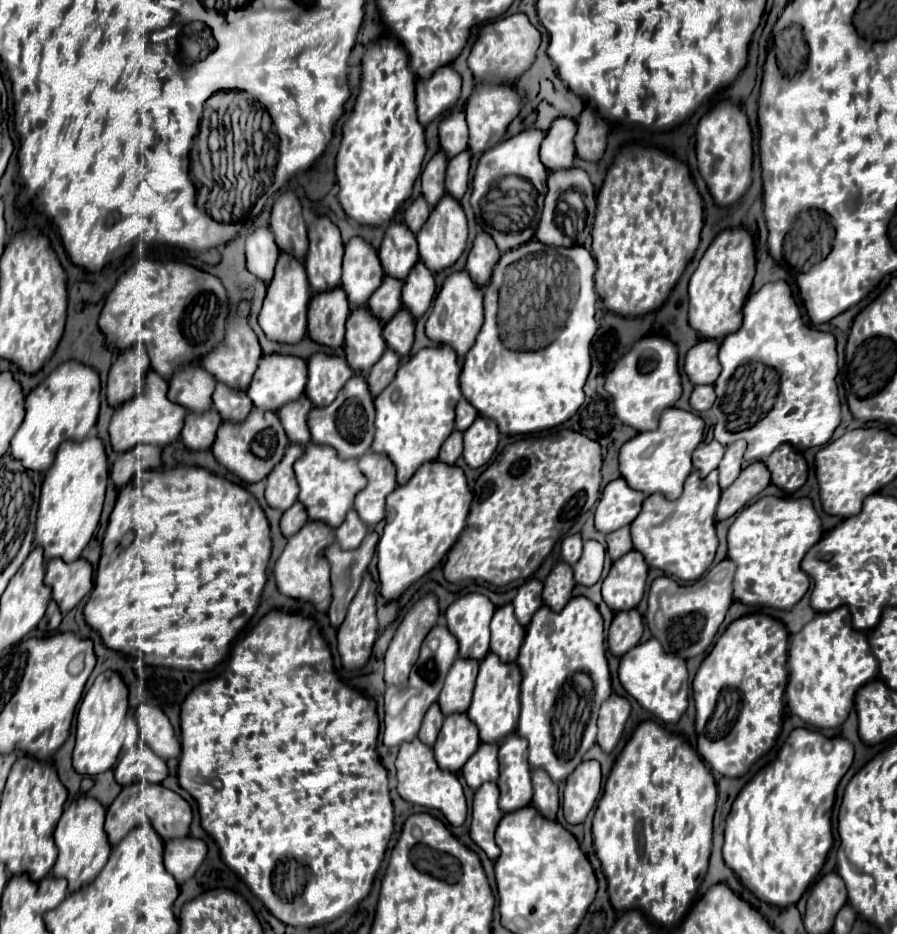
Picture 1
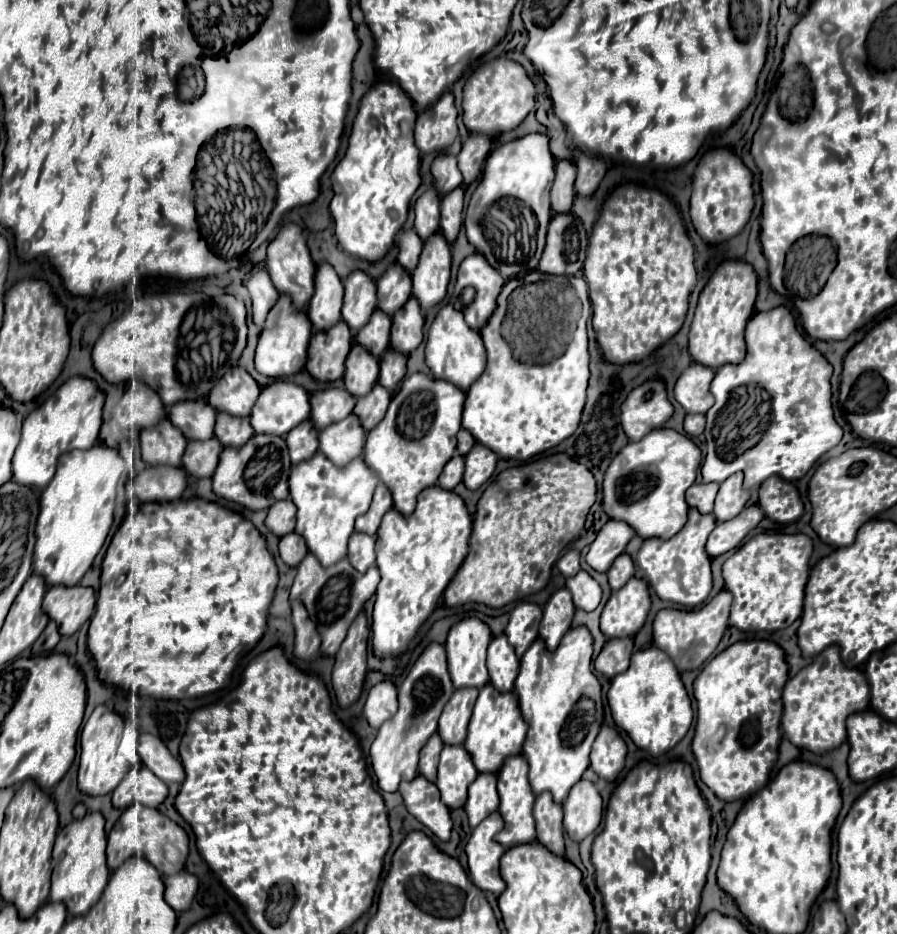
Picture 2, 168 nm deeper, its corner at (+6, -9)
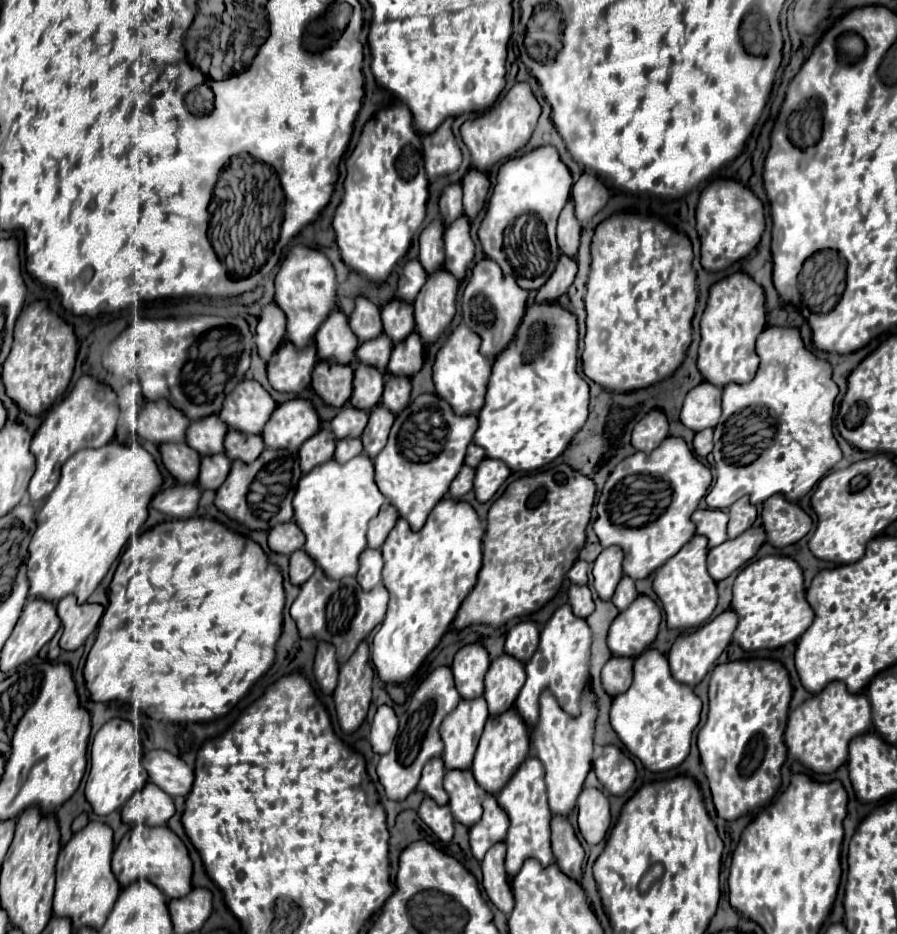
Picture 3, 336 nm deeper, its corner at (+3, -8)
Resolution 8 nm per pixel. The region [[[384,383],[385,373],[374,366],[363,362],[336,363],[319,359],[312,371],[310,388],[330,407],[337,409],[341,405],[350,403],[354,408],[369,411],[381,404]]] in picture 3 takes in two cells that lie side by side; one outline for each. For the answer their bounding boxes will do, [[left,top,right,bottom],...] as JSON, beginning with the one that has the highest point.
[[310,359,353,409],[349,363,385,411]]

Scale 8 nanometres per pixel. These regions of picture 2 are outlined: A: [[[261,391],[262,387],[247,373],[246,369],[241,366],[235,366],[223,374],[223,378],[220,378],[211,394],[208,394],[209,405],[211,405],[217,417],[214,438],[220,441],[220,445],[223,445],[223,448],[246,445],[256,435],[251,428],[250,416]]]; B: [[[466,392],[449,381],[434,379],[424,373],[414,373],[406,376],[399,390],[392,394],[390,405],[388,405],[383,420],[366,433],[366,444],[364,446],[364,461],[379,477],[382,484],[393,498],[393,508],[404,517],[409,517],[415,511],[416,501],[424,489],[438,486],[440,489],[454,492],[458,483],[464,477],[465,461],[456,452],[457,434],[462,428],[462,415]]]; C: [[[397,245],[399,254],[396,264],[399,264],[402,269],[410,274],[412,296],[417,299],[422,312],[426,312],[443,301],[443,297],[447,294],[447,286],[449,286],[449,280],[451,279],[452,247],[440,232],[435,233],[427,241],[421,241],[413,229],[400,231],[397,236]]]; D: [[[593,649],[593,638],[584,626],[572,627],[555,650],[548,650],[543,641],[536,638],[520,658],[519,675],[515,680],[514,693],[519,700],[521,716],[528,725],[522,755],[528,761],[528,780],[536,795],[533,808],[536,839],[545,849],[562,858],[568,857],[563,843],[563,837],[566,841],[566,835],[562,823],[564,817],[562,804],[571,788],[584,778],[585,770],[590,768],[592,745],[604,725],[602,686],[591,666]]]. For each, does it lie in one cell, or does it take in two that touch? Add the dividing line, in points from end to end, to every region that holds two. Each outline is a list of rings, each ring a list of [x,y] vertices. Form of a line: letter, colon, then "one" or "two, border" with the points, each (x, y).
A: two, border (215, 412), (221, 411), (232, 416), (247, 416), (249, 418)
B: two, border (455, 451), (443, 466), (436, 482), (437, 485)
C: two, border (424, 241), (419, 253), (418, 262), (409, 273)
D: two, border (536, 796), (540, 792), (547, 791), (556, 803), (561, 804)

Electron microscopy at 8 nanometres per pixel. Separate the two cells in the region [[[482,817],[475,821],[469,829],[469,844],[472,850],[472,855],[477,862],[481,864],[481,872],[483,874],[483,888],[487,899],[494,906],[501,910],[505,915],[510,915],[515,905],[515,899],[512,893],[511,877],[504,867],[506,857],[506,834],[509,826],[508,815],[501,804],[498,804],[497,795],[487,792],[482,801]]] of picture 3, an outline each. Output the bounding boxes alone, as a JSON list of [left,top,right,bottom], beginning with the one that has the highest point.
[[469,792,509,862],[480,841,515,915]]

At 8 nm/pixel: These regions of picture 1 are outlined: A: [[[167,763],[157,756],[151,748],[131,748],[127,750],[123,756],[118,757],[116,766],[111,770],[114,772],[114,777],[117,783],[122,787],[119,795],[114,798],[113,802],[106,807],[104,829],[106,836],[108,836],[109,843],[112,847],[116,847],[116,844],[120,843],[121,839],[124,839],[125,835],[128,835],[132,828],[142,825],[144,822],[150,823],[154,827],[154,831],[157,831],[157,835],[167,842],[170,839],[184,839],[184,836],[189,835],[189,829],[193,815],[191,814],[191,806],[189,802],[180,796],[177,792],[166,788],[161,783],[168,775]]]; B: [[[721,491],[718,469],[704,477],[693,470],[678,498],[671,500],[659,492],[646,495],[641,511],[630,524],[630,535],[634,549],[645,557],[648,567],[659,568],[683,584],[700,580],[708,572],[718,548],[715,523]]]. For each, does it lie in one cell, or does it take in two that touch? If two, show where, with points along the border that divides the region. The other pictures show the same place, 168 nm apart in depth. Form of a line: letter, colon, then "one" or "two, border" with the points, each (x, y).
A: two, border (160, 783), (139, 780), (132, 781), (122, 787)
B: one

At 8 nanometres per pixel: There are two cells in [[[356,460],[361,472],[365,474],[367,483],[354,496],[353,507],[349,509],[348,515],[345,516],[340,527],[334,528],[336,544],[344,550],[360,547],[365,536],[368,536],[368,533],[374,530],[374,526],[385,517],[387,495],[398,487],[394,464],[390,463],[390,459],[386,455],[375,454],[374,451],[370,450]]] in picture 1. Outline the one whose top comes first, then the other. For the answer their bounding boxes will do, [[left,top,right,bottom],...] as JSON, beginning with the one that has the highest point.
[[354,450,398,530],[334,509,371,550]]

